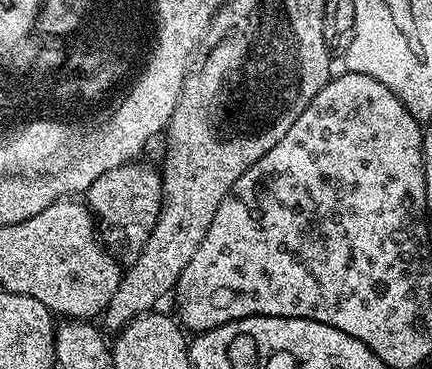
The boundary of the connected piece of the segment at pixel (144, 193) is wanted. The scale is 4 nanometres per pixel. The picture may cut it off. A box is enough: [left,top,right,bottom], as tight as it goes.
[87,163,162,263]

